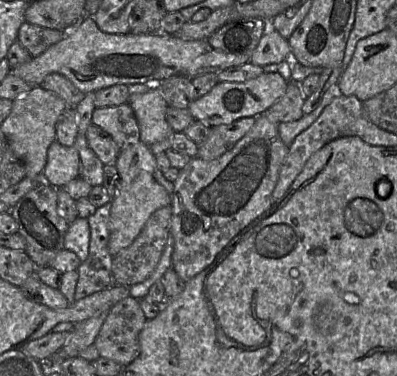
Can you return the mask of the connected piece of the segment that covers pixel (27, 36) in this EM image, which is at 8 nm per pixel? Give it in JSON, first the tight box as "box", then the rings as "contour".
{"box":[17,21,64,57],"contour":[[[25,21],[19,28],[17,41],[28,50],[31,57],[37,57],[64,36],[64,31],[41,27]]]}

